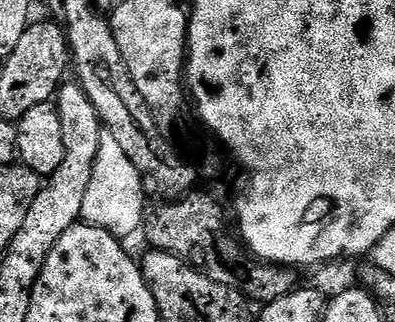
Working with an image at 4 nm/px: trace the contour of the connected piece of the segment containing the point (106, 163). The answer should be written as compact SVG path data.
M103 133L100 148L96 152L96 160L92 168L92 178L88 184L88 192L84 192L84 208L81 221L88 226L99 226L119 240L126 240L129 234L143 229L144 219L148 213L148 195L142 186L140 172L136 172L136 164L124 156L120 144L112 135Z

